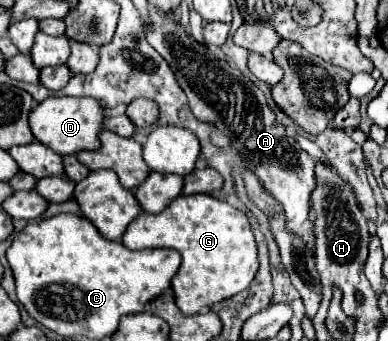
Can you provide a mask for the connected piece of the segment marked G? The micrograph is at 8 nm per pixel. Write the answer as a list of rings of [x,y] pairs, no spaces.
[[[212,195],[178,197],[160,215],[138,215],[138,219],[128,225],[122,243],[130,249],[172,247],[182,255],[182,265],[172,279],[172,289],[184,315],[202,313],[214,303],[248,289],[258,271],[258,247],[248,217]]]

